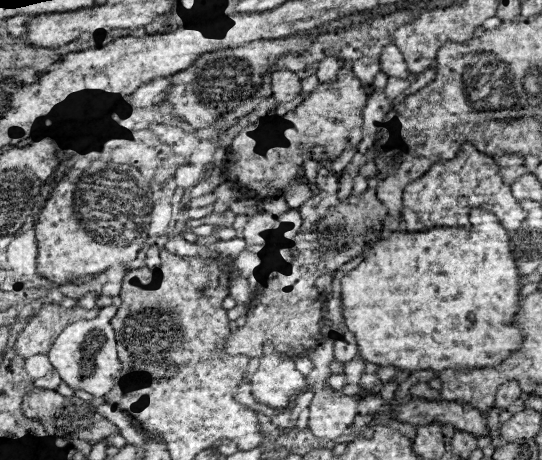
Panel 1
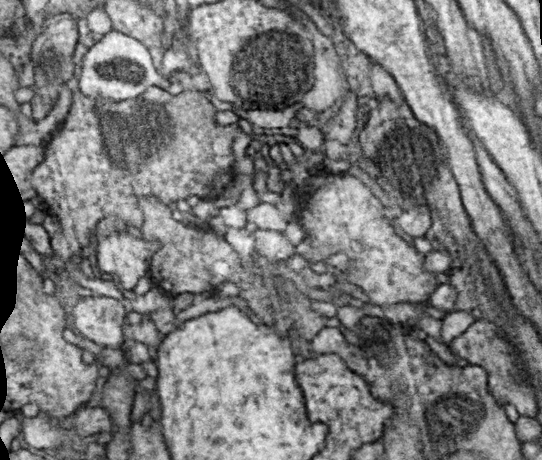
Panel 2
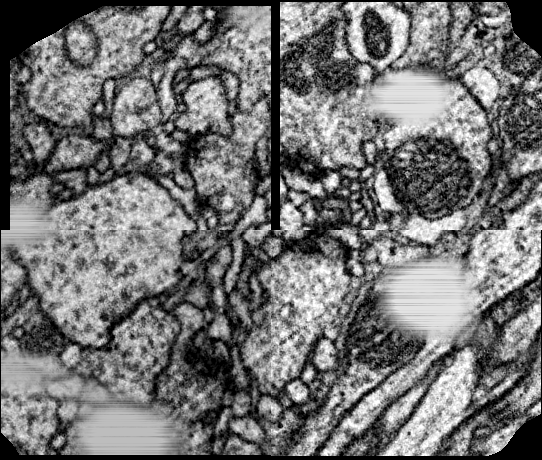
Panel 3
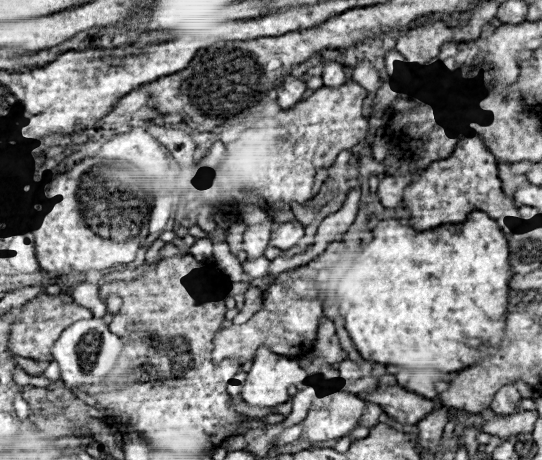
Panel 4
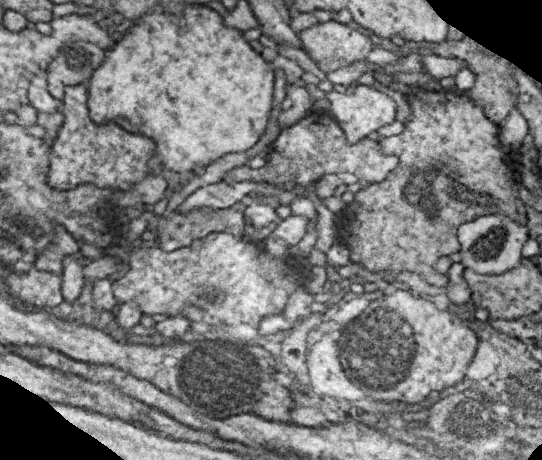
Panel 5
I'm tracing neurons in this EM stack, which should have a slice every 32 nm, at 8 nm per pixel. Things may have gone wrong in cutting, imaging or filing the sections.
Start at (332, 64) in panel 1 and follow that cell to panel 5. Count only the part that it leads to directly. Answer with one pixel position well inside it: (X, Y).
(128, 313)

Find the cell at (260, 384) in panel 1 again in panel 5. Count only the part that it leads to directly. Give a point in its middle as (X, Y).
(365, 108)

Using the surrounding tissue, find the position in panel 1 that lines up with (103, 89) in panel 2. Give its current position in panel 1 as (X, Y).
(104, 372)

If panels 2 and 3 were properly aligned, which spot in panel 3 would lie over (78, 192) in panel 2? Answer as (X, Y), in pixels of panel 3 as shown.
(247, 41)

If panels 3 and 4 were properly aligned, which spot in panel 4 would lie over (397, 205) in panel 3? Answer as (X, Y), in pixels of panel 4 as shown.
(157, 193)

